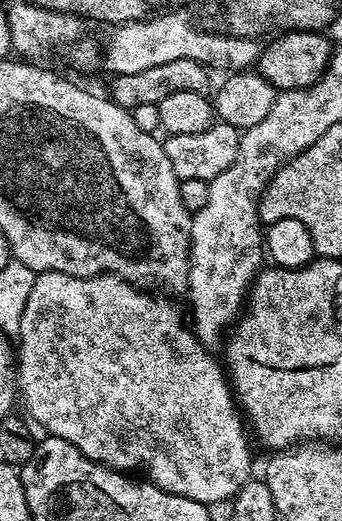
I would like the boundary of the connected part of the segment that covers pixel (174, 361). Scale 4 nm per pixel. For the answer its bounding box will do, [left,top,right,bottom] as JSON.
[17,271,252,504]

